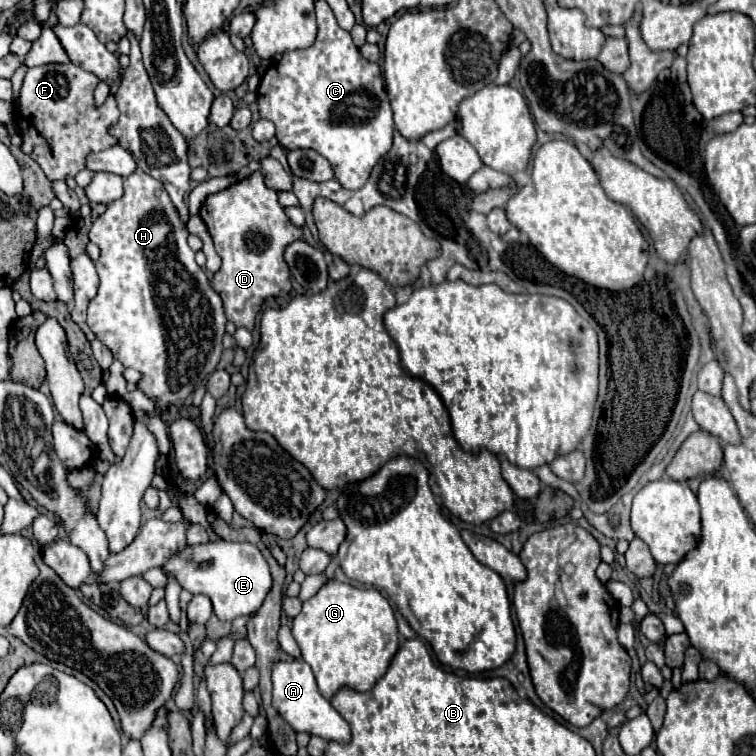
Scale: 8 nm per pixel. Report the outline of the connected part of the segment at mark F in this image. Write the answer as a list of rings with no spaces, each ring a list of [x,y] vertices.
[[[51,63],[51,65],[33,67],[27,71],[27,75],[23,79],[21,99],[17,103],[17,113],[15,113],[15,123],[23,137],[21,151],[31,155],[41,165],[47,179],[51,179],[51,181],[57,181],[57,179],[63,181],[65,177],[75,177],[83,169],[83,159],[91,151],[103,151],[107,147],[117,145],[117,141],[111,139],[111,135],[107,135],[107,127],[119,119],[119,109],[113,99],[107,99],[101,107],[93,105],[93,91],[95,91],[97,83],[99,83],[99,79],[93,73],[81,69],[79,65],[73,65],[73,63],[65,63],[65,65]]]

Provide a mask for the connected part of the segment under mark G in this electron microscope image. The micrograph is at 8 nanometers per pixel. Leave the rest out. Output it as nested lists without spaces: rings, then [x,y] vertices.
[[[329,579],[311,599],[303,603],[301,613],[291,623],[291,633],[299,643],[301,659],[311,665],[317,687],[325,699],[331,699],[333,693],[343,685],[355,691],[369,691],[387,671],[389,661],[399,649],[397,621],[389,601],[377,589],[359,589],[349,583],[339,583],[337,579]]]

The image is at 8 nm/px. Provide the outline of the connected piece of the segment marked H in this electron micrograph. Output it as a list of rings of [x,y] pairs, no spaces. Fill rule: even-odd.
[[[135,171],[131,175],[125,177],[125,195],[117,201],[113,201],[107,211],[103,215],[99,215],[95,221],[93,221],[93,227],[91,227],[91,243],[95,243],[99,249],[101,249],[101,255],[95,263],[97,267],[97,273],[101,277],[101,285],[99,285],[99,291],[97,295],[91,299],[89,303],[89,309],[87,309],[87,325],[89,329],[95,333],[95,337],[113,353],[113,359],[121,361],[123,367],[133,367],[135,371],[141,373],[141,379],[137,383],[137,389],[145,393],[145,397],[153,399],[155,401],[155,409],[151,411],[151,415],[161,415],[163,411],[167,411],[169,405],[173,405],[175,401],[179,399],[185,399],[193,393],[195,387],[203,385],[207,381],[207,375],[215,371],[219,359],[221,359],[221,353],[223,353],[223,345],[221,345],[221,339],[225,335],[225,315],[223,315],[223,303],[221,303],[221,297],[211,289],[209,285],[209,279],[207,275],[203,273],[203,269],[195,263],[195,253],[193,249],[187,245],[187,227],[185,223],[181,223],[181,217],[175,217],[175,205],[171,203],[167,191],[163,189],[163,185],[159,181],[155,181],[153,177],[149,177],[147,173],[143,171]]]

